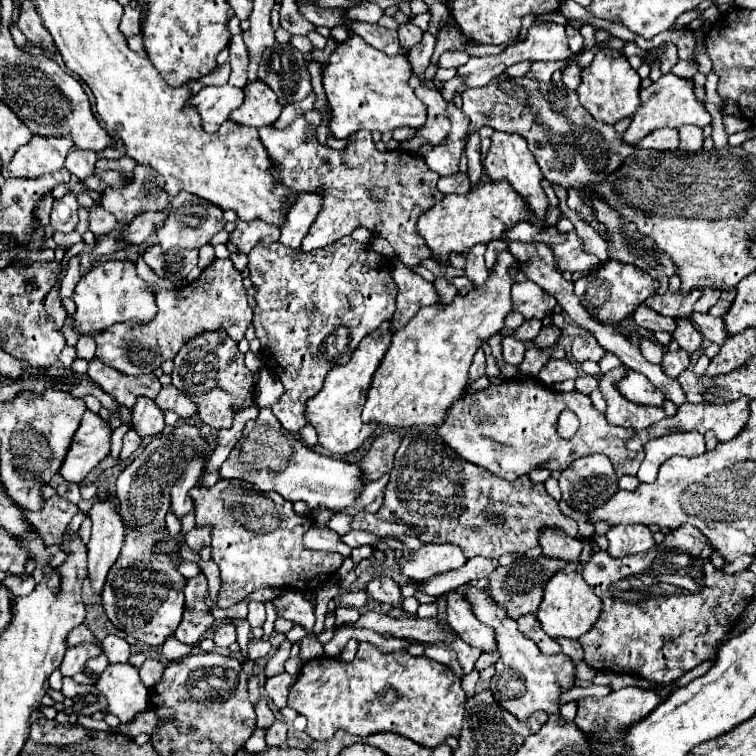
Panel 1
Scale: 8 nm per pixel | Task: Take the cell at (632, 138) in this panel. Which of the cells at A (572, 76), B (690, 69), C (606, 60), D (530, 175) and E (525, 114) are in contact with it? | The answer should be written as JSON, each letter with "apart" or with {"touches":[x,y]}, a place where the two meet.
{"A":"apart","B":{"touches":[680,76]},"C":{"touches":[640,103]},"D":"apart","E":{"touches":[627,143]}}

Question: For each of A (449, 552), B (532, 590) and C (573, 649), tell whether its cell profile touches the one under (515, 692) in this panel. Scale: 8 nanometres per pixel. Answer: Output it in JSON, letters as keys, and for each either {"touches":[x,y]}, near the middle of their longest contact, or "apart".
{"A":"apart","B":{"touches":[497,606]},"C":{"touches":[569,656]}}

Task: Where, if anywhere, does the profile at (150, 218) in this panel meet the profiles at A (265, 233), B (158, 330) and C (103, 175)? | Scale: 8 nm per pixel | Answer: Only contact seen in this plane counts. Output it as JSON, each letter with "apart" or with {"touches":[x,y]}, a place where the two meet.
{"A":"apart","B":"apart","C":"apart"}

